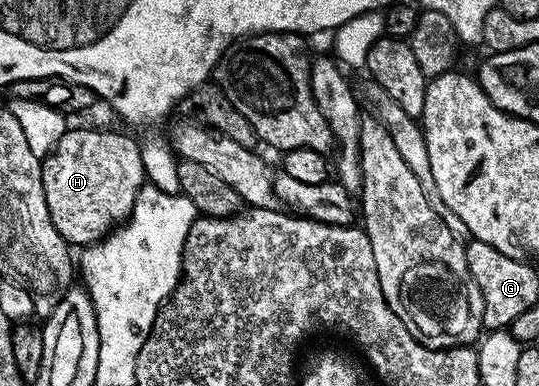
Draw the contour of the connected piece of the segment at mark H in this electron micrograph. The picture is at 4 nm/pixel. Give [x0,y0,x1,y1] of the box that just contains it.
[42,128,145,248]

